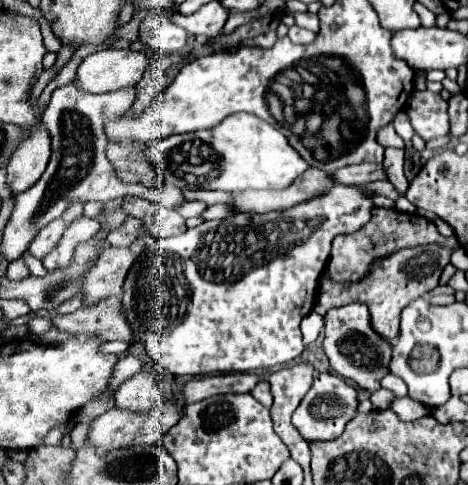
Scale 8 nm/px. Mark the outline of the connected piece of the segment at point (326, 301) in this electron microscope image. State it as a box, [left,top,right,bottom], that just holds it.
[314,243,452,339]

